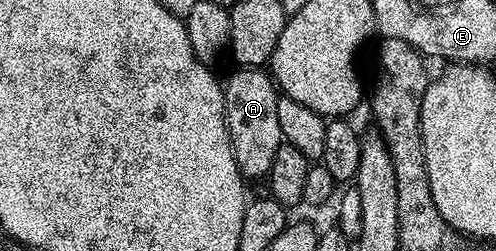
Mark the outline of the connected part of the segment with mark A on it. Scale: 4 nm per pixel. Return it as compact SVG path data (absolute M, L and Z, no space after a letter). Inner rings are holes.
M238 67L230 78L225 78L224 92L226 94L226 126L230 142L234 148L234 158L238 161L238 169L243 178L265 178L272 167L272 161L276 159L276 151L284 144L280 131L280 118L276 116L276 103L280 96L280 90L274 84L273 77L262 67Z

